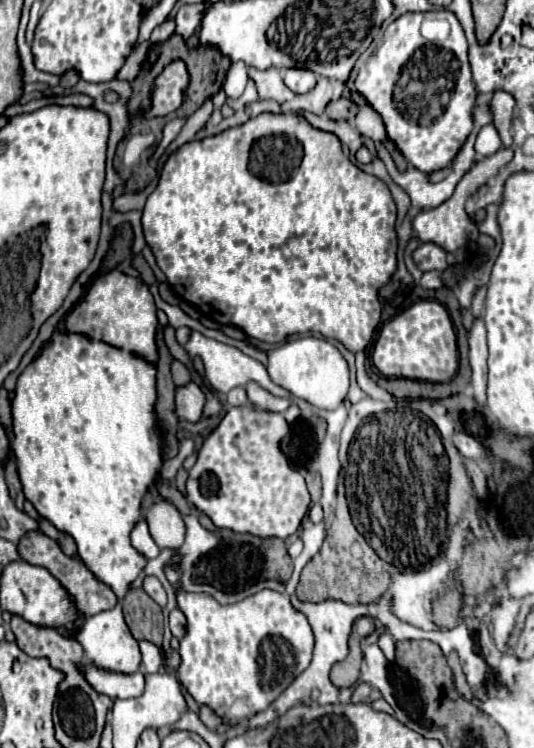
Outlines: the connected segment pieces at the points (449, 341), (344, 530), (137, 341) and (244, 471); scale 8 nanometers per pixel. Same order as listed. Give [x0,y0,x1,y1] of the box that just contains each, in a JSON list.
[[372,300,458,382],[296,488,390,604],[66,270,158,364],[186,406,311,538]]

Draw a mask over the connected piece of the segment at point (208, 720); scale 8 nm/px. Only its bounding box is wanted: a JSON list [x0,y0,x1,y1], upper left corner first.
[198,706,222,730]

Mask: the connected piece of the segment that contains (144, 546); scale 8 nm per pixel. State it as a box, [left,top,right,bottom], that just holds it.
[130,518,160,558]

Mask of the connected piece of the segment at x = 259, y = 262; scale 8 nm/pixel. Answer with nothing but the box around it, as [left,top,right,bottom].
[142,114,398,354]

